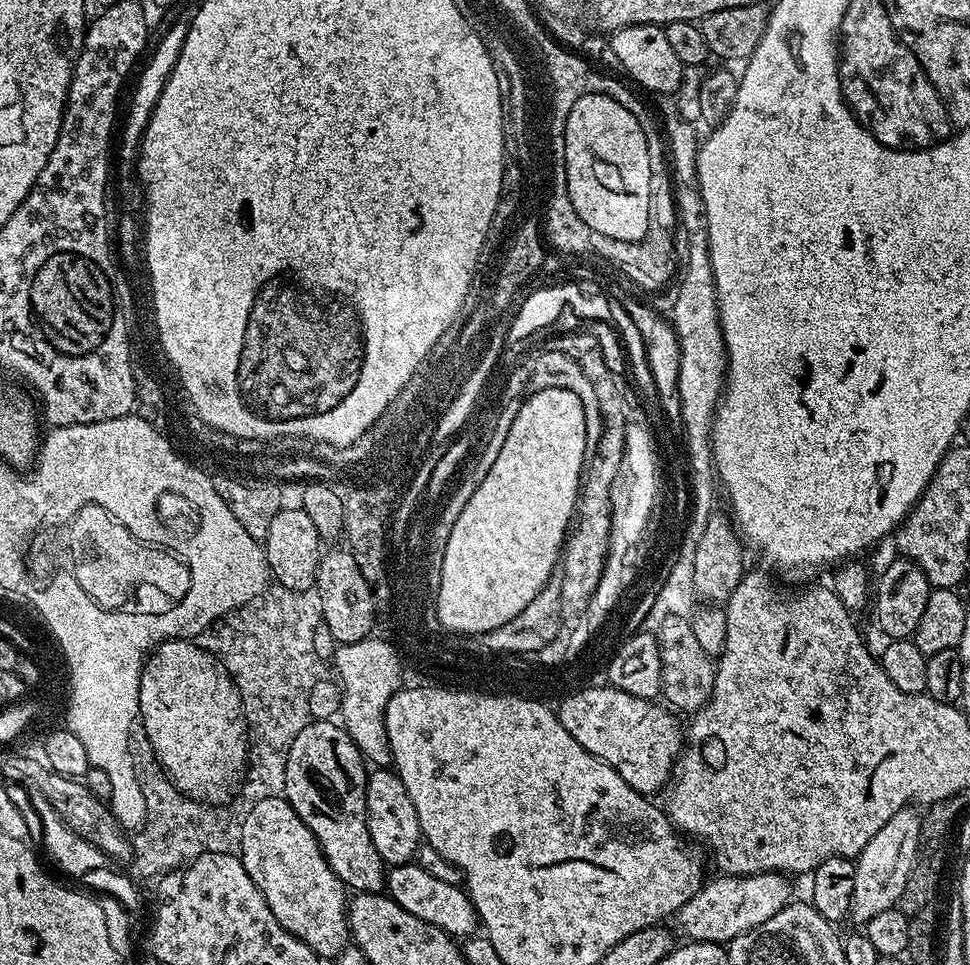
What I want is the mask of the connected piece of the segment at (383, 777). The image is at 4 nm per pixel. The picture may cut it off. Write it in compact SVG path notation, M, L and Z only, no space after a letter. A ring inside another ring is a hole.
M380 766L368 772L366 818L370 842L374 842L374 850L378 850L385 865L406 864L415 857L416 849L422 843L418 814L414 814L414 802L410 802L410 794L406 794L406 786L402 786L400 777L395 771Z

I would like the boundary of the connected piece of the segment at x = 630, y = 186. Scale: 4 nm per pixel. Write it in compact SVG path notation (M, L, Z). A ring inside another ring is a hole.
M606 94L580 97L566 118L565 170L570 202L574 202L578 218L586 222L590 231L600 238L625 240L631 244L643 241L650 214L650 163L646 134L642 134L642 126L630 110Z

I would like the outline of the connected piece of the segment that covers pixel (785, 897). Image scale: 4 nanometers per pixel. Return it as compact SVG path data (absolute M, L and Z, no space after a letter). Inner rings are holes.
M759 872L749 876L725 876L720 874L717 877L717 880L709 879L694 894L694 898L690 898L676 911L674 923L680 927L681 934L689 941L727 945L728 941L746 934L752 928L762 926L762 922L774 918L774 914L778 914L778 910L782 910L793 899L792 884L788 881L791 879L782 872Z

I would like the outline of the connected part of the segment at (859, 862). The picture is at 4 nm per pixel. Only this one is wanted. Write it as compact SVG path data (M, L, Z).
M909 806L898 810L892 818L877 834L874 834L871 841L863 847L860 855L855 857L854 863L856 873L854 874L854 898L850 900L850 910L848 911L848 920L856 923L856 926L867 926L870 918L882 914L882 910L890 910L897 907L900 903L902 890L906 890L906 882L912 873L912 867L916 865L917 854L920 850L921 822L923 817L915 807Z

